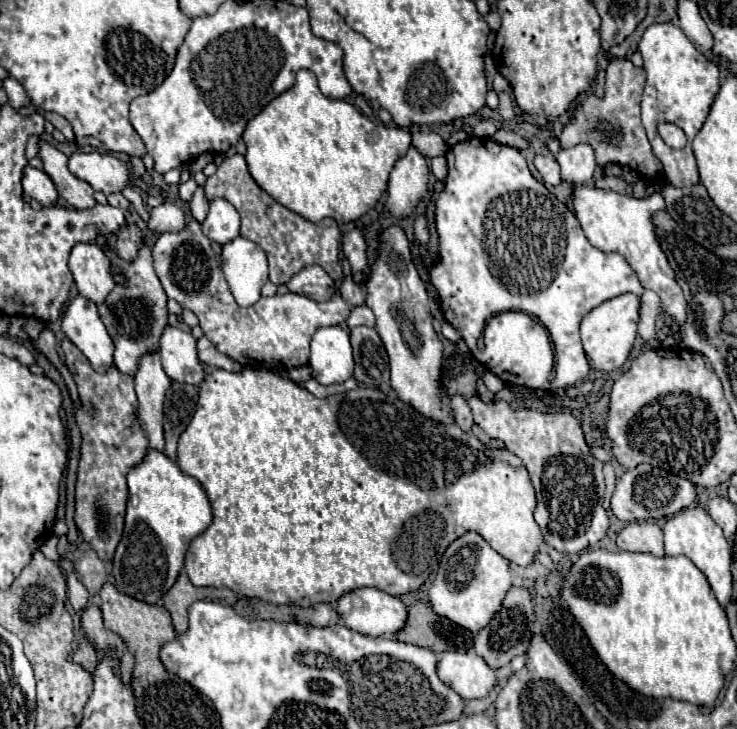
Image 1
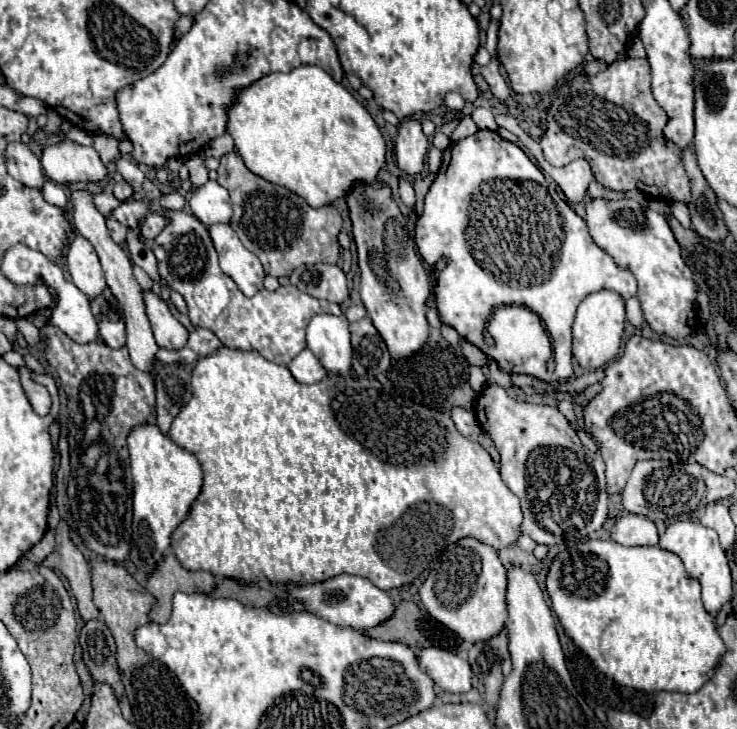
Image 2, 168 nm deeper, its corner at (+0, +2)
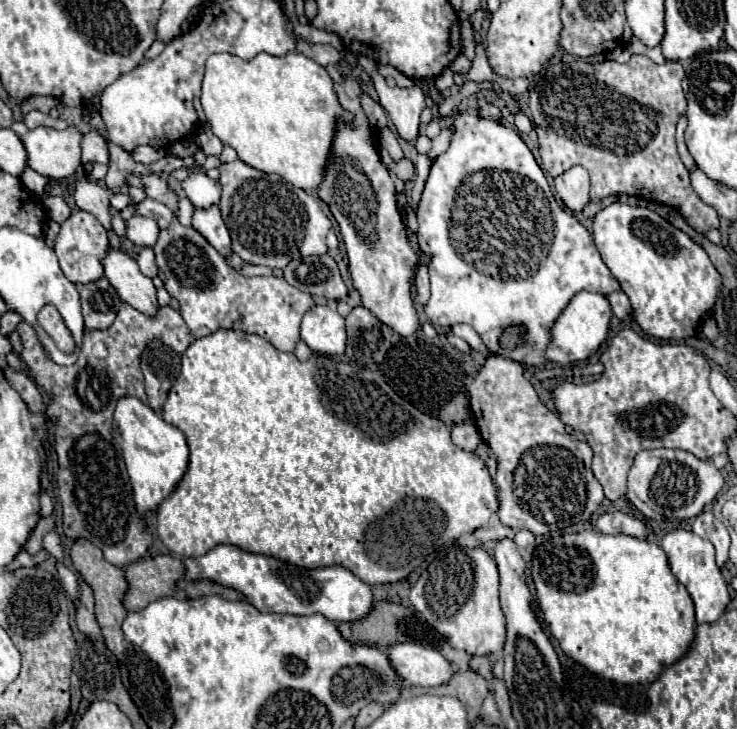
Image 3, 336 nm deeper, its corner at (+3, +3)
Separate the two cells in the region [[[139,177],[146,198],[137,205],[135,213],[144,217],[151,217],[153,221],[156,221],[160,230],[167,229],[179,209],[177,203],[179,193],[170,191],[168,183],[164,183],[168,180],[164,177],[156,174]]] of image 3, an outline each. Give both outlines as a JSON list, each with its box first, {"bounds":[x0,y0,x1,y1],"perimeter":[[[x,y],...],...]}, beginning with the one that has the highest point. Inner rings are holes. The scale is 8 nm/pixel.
[{"bounds":[139,174,179,215],"perimeter":[[[156,174],[142,175],[139,177],[140,181],[142,181],[142,188],[143,191],[145,191],[145,195],[149,197],[149,199],[167,205],[169,209],[173,211],[173,214],[176,215],[179,209],[177,203],[179,193],[176,194],[174,191],[170,191],[168,183],[164,183],[164,181],[168,180]]]},{"bounds":[135,196,176,230],"perimeter":[[[147,196],[137,205],[135,213],[144,217],[151,217],[153,221],[156,221],[160,230],[167,229],[173,217],[176,216],[167,205],[149,199]]]}]

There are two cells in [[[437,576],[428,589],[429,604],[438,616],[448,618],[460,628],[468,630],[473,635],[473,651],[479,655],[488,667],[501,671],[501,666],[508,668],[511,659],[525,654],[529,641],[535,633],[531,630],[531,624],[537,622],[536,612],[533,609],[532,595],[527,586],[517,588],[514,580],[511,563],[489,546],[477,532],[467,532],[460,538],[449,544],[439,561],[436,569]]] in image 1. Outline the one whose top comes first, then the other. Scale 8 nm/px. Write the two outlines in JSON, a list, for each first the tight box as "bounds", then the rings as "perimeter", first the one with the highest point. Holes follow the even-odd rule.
[{"bounds":[428,532,514,636],"perimeter":[[[467,532],[449,544],[428,589],[429,604],[438,616],[448,618],[473,636],[487,627],[502,608],[503,599],[514,586],[511,563],[489,546],[477,532]]]},{"bounds":[473,586,537,671],"perimeter":[[[512,586],[503,599],[502,608],[495,614],[493,620],[487,627],[483,628],[476,636],[473,636],[473,651],[479,655],[488,667],[501,671],[501,666],[508,668],[511,659],[525,654],[529,641],[535,633],[535,629],[531,630],[531,624],[537,622],[536,612],[533,609],[532,595],[528,591],[527,586],[517,588]]]}]

